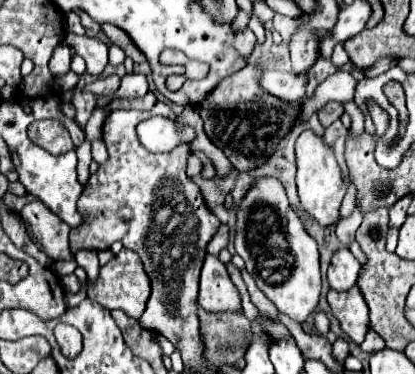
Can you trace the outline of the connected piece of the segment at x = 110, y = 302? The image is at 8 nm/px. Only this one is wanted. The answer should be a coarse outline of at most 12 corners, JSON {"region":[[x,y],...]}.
{"region":[[122,249],[88,297],[138,319],[150,297],[140,257]]}

